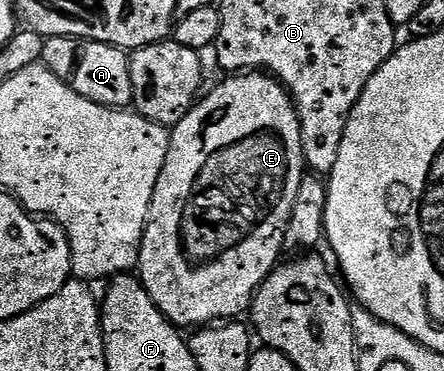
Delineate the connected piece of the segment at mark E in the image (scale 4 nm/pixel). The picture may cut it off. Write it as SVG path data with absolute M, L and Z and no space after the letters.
M237 72L226 78L229 79L219 83L209 95L206 93L193 109L172 127L167 160L155 184L153 203L149 209L149 223L145 225L145 236L141 241L140 280L145 286L145 291L151 296L151 300L178 328L186 328L185 326L204 328L210 324L220 323L222 320L237 320L242 317L241 313L244 310L246 313L252 307L253 296L257 289L279 265L277 257L285 250L287 224L291 220L291 212L295 208L301 183L307 177L305 148L301 142L301 117L288 89L268 72Z

